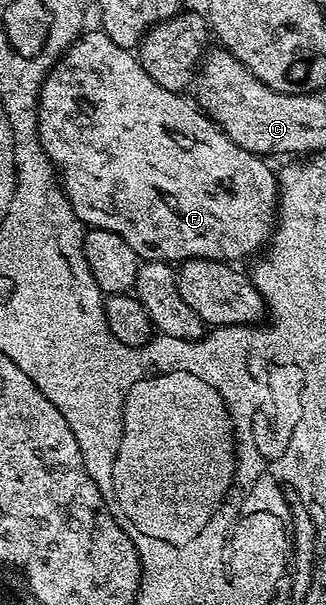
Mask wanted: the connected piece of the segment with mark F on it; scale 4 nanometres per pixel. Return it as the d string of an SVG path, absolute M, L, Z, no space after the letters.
M95 28L85 33L83 36L76 39L71 46L68 47L67 52L63 58L56 60L56 65L52 67L51 72L44 77L44 82L40 85L40 105L38 107L38 121L36 123L36 135L40 137L42 148L46 152L46 156L52 162L53 166L58 168L58 178L64 187L64 195L70 200L70 204L74 208L74 212L80 217L81 222L85 227L95 228L98 230L105 230L106 232L114 232L118 236L122 236L122 240L126 240L126 244L130 244L130 248L134 248L136 257L141 260L149 262L166 262L169 264L179 264L186 262L190 258L214 258L217 260L236 260L232 258L244 258L247 254L255 255L271 238L274 227L277 225L276 211L278 209L278 174L275 169L271 170L267 166L265 159L258 154L251 154L246 152L246 148L238 148L238 144L234 144L234 140L230 140L230 136L226 136L224 131L212 121L200 108L196 105L191 97L183 98L183 93L175 90L167 90L162 88L162 84L158 84L154 80L150 80L150 76L146 72L146 68L142 68L139 57L132 50L122 48L118 44L114 44L114 40L110 40L110 36L105 34L103 29Z

